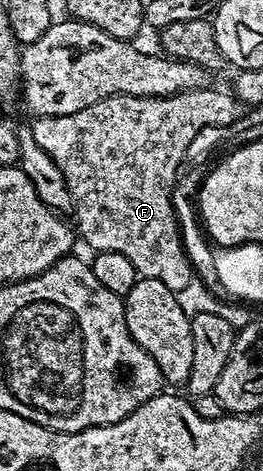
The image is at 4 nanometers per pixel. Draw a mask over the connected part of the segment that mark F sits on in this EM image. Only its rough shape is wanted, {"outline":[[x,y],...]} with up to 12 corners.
{"outline":[[117,94],[34,118],[94,252],[175,292],[174,210],[201,129],[235,95]]}

